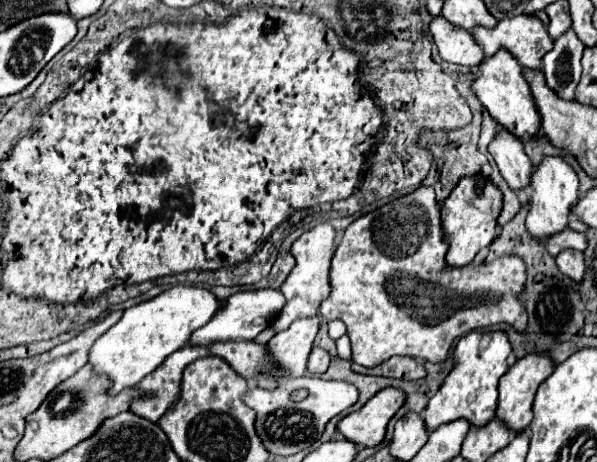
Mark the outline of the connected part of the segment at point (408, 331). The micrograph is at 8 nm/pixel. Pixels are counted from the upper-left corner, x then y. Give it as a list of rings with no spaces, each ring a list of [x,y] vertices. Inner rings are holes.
[[[426,186],[360,216],[346,228],[332,258],[330,296],[320,304],[320,312],[326,320],[340,318],[346,324],[346,334],[352,342],[352,360],[356,364],[370,368],[394,354],[442,362],[446,360],[454,340],[470,330],[498,322],[508,322],[520,332],[526,328],[526,312],[516,298],[524,286],[526,266],[518,256],[502,256],[490,264],[446,268],[446,250],[448,246],[442,240],[440,226],[440,206],[436,202],[434,188]]]

